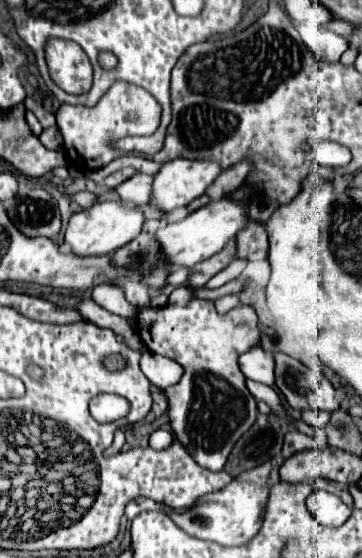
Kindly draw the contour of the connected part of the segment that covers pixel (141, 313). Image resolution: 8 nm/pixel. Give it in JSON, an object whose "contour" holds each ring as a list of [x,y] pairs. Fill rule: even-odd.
{"contour":[[[193,298],[185,306],[137,308],[135,318],[145,348],[149,346],[151,352],[179,362],[185,370],[181,380],[165,390],[175,438],[189,450],[197,464],[213,472],[223,470],[235,442],[257,418],[255,398],[247,390],[237,362],[259,340],[255,310],[251,306],[237,306],[227,314],[219,314],[213,302]]]}

